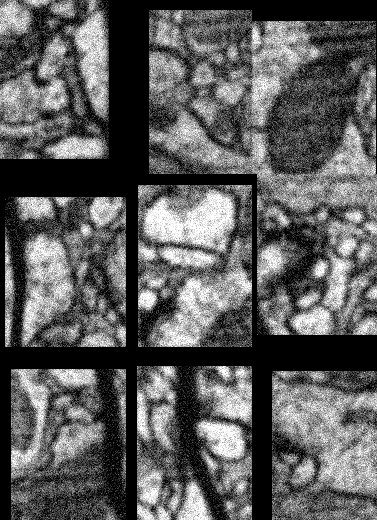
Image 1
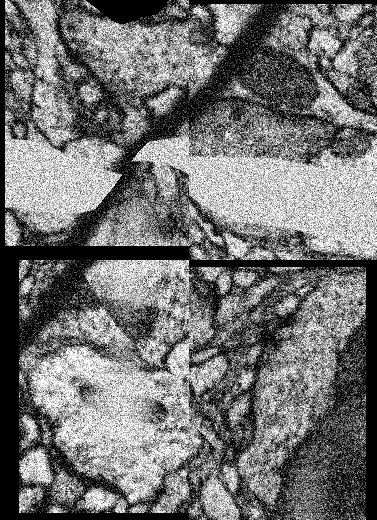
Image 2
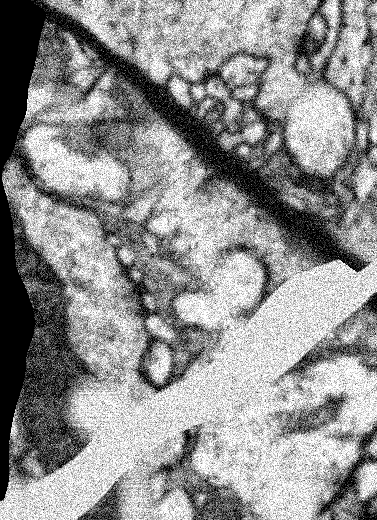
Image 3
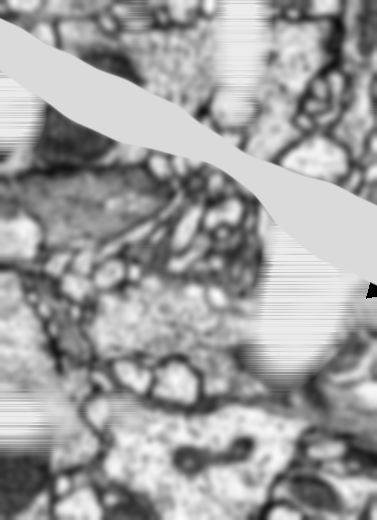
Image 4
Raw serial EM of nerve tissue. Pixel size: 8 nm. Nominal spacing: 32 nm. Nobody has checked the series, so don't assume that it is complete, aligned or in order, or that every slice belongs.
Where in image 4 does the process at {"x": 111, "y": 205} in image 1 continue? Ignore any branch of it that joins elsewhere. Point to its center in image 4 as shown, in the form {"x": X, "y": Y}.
{"x": 99, "y": 413}

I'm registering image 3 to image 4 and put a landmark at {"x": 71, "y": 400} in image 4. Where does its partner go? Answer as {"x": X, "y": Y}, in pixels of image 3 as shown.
{"x": 128, "y": 357}

